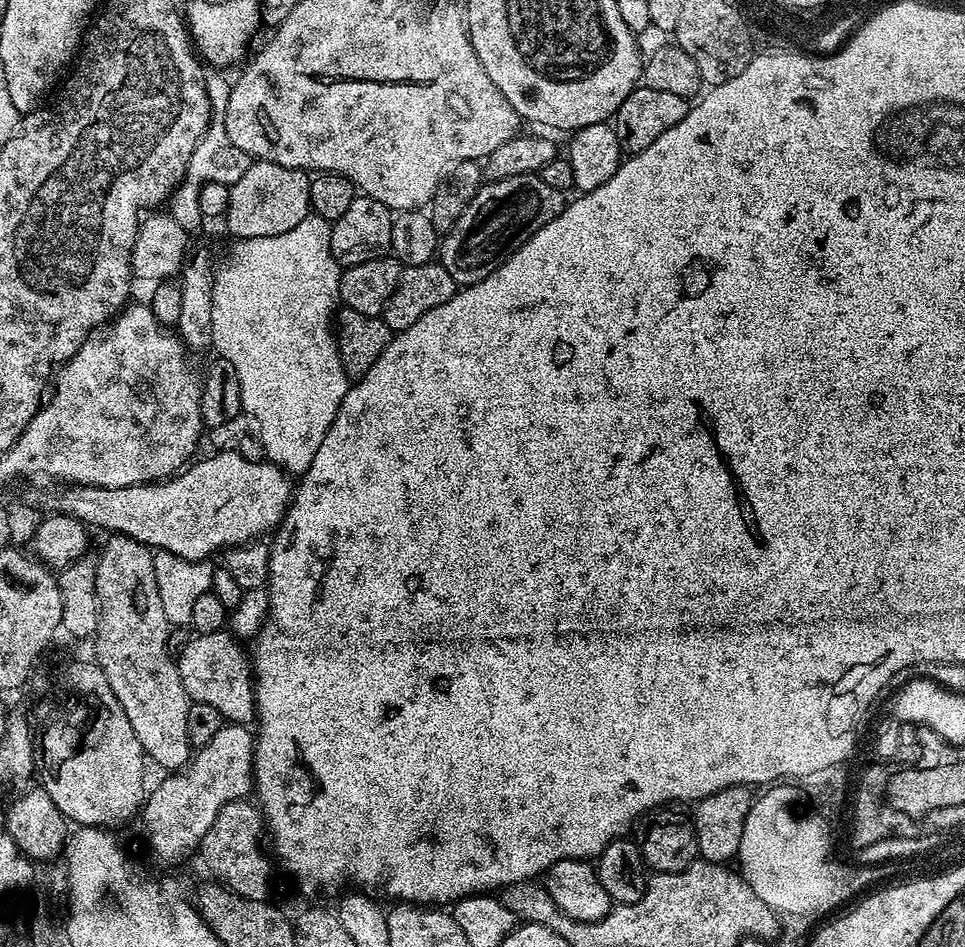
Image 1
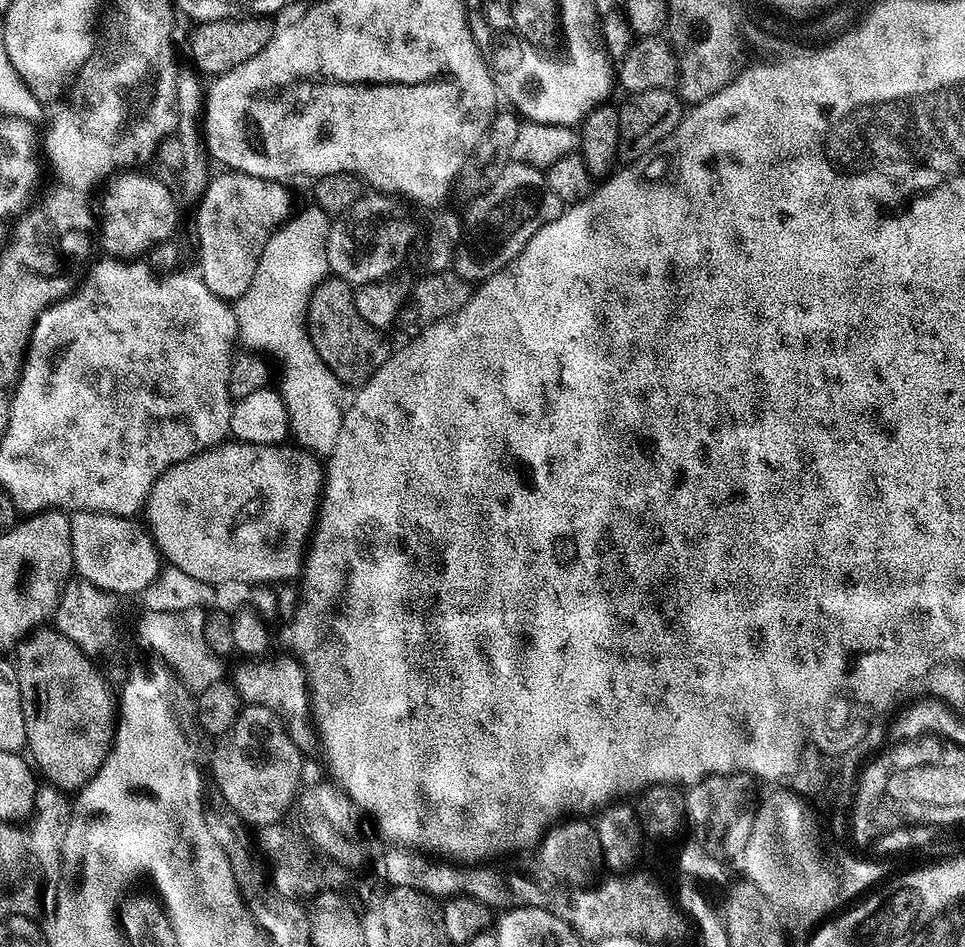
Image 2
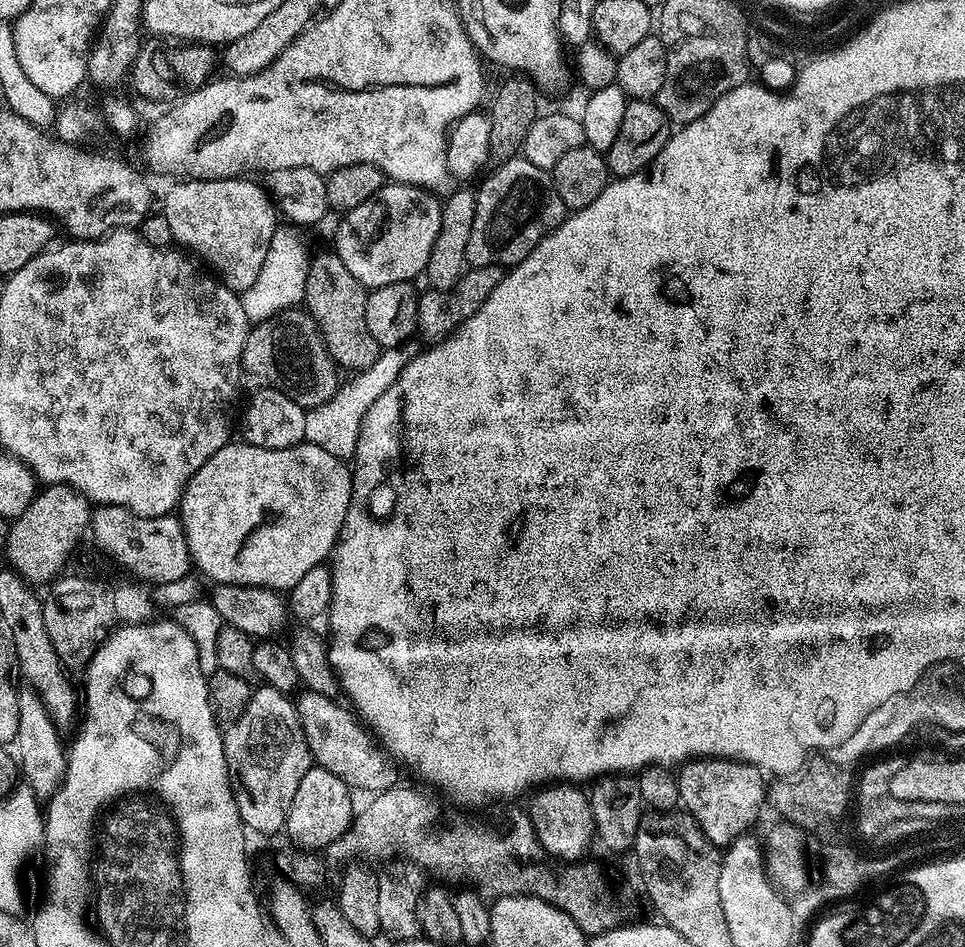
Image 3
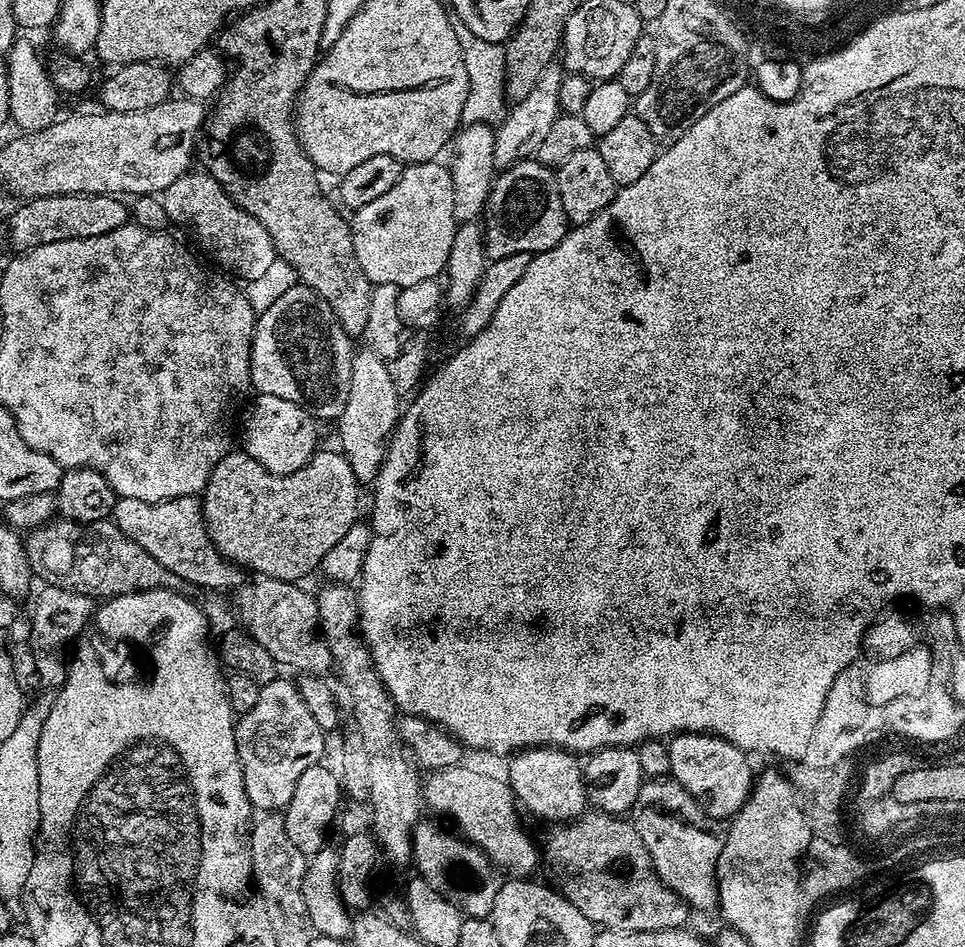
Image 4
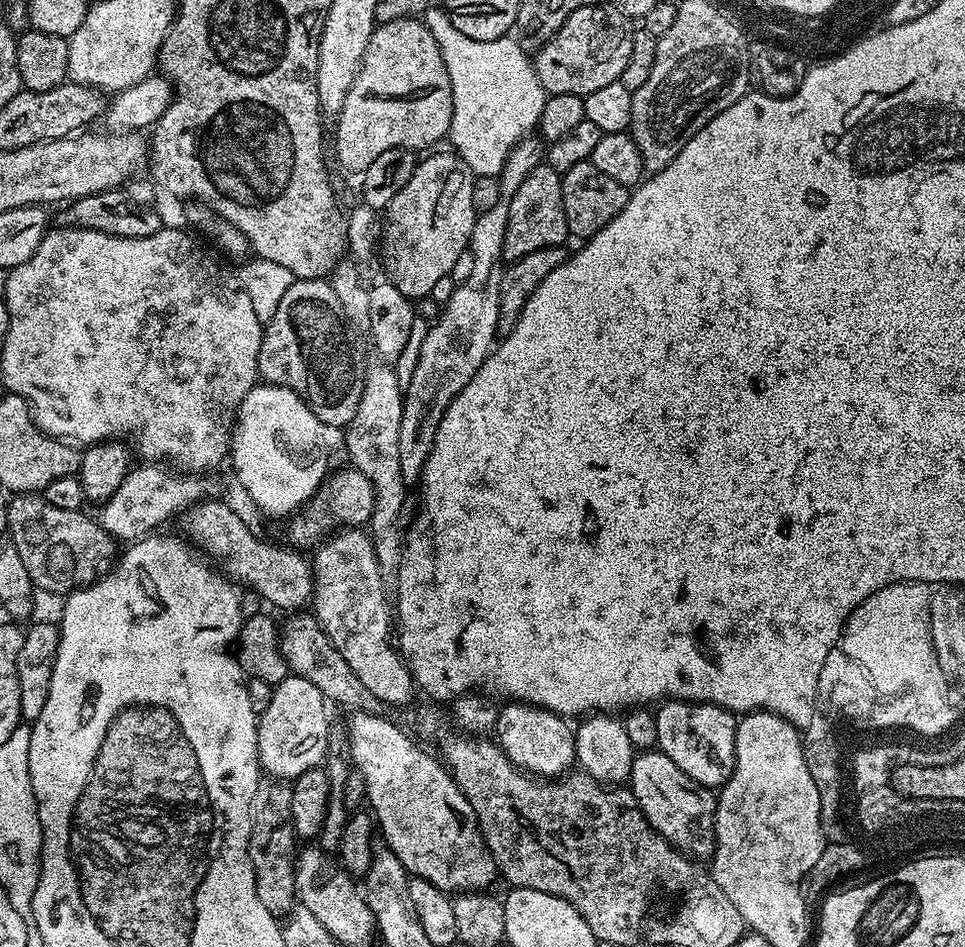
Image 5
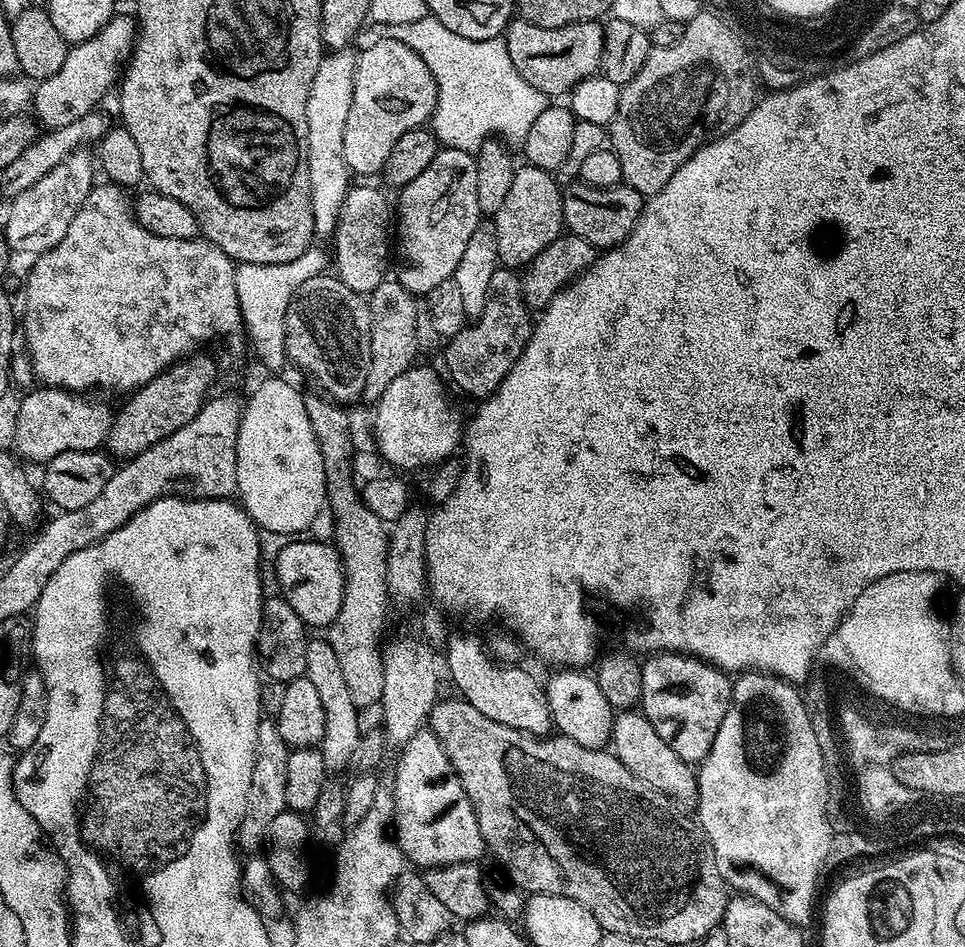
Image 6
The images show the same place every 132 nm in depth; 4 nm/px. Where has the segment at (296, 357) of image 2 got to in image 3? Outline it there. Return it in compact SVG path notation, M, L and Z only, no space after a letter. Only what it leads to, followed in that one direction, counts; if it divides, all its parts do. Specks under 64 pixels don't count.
M296 226L277 227L270 240L266 260L262 264L258 278L254 284L240 296L242 306L246 310L246 318L250 322L268 320L288 308L295 308L303 301L306 290L306 274L310 263L308 244L300 237L301 229Z

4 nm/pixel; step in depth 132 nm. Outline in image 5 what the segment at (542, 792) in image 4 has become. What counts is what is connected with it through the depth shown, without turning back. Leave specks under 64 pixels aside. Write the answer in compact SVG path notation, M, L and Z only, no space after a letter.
M505 703L497 714L494 739L512 764L537 778L559 778L576 764L573 725L557 712L533 704Z

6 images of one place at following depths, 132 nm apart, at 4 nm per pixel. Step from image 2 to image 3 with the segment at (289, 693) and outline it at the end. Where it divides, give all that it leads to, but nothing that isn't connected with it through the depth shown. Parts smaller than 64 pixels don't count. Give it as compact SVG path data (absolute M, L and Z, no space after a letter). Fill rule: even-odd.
M305 689L296 698L296 713L303 728L307 748L313 763L332 774L338 774L349 789L367 794L382 792L397 785L397 769L389 759L374 745L368 730L361 724L349 707L336 703L333 697ZM299 697L299 698L298 698ZM373 744L373 746L372 746Z

